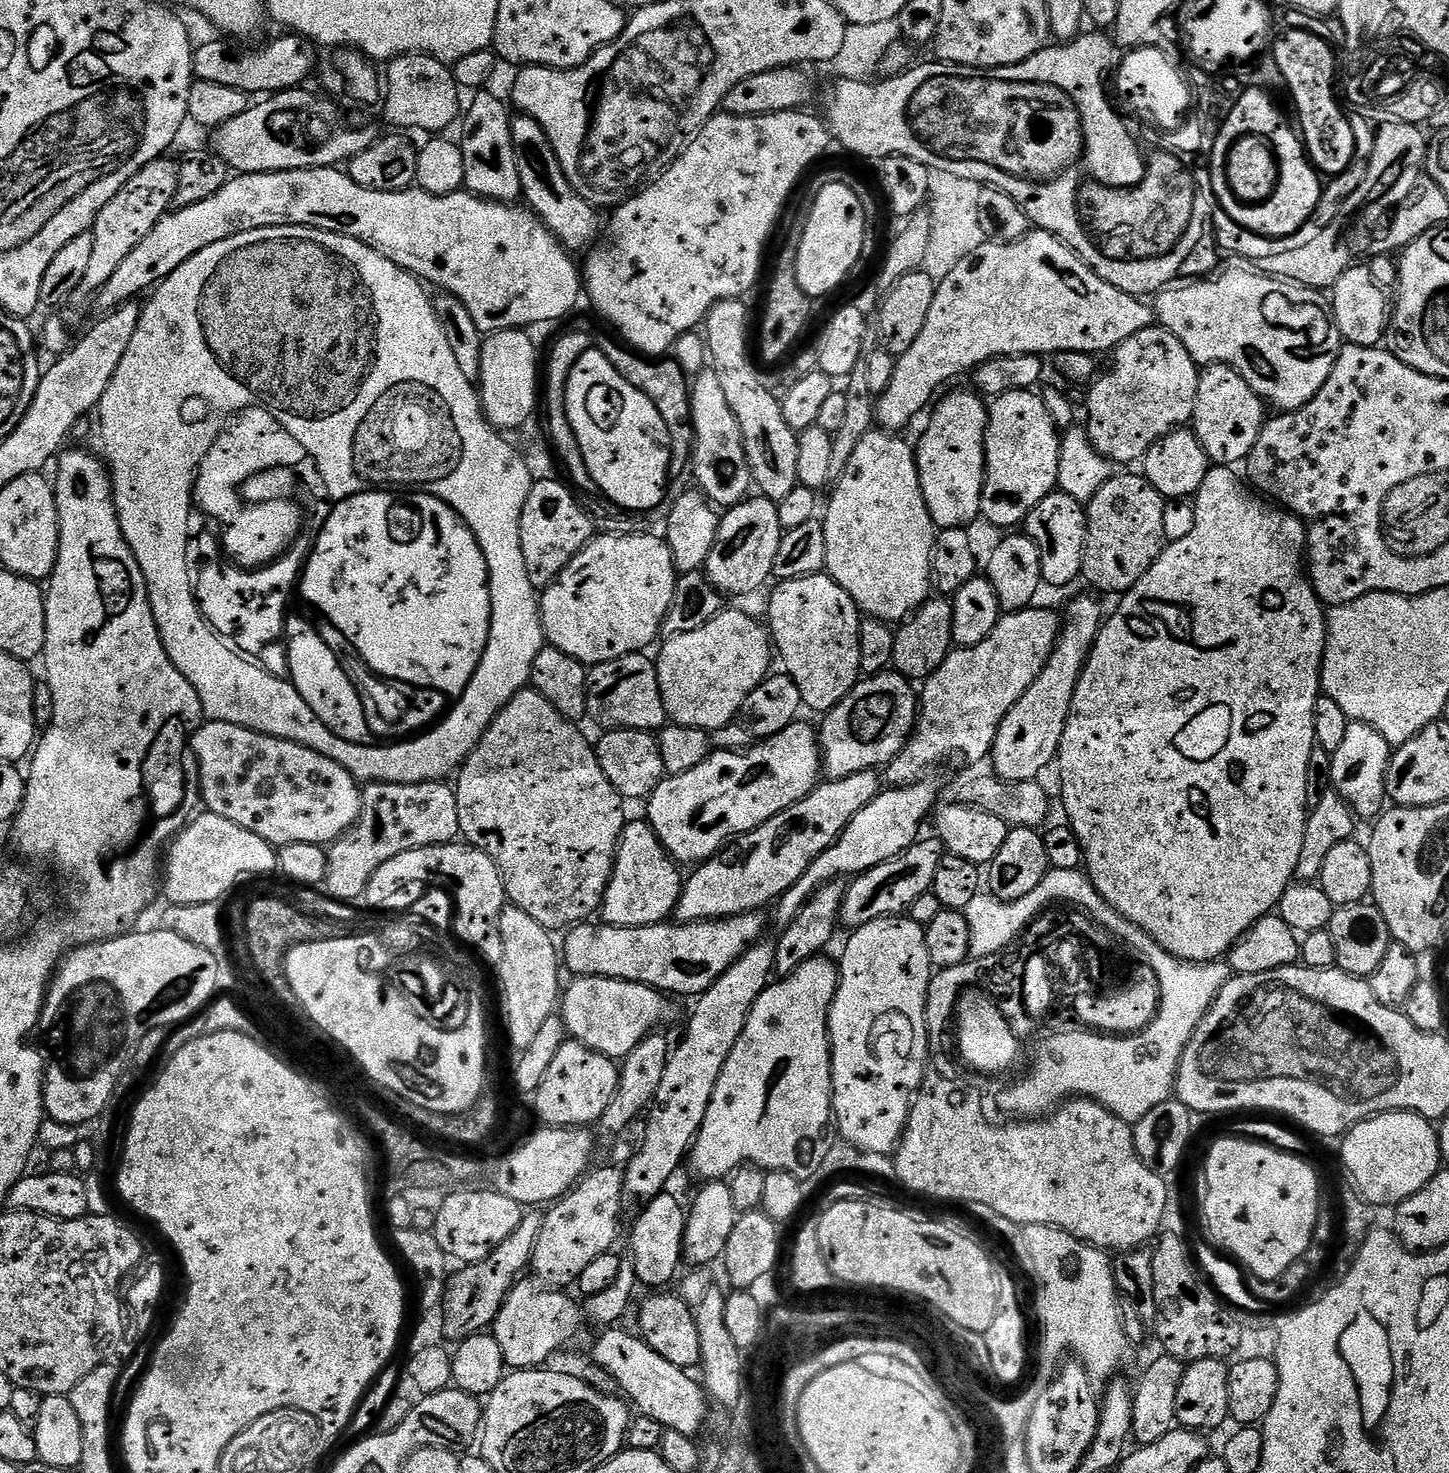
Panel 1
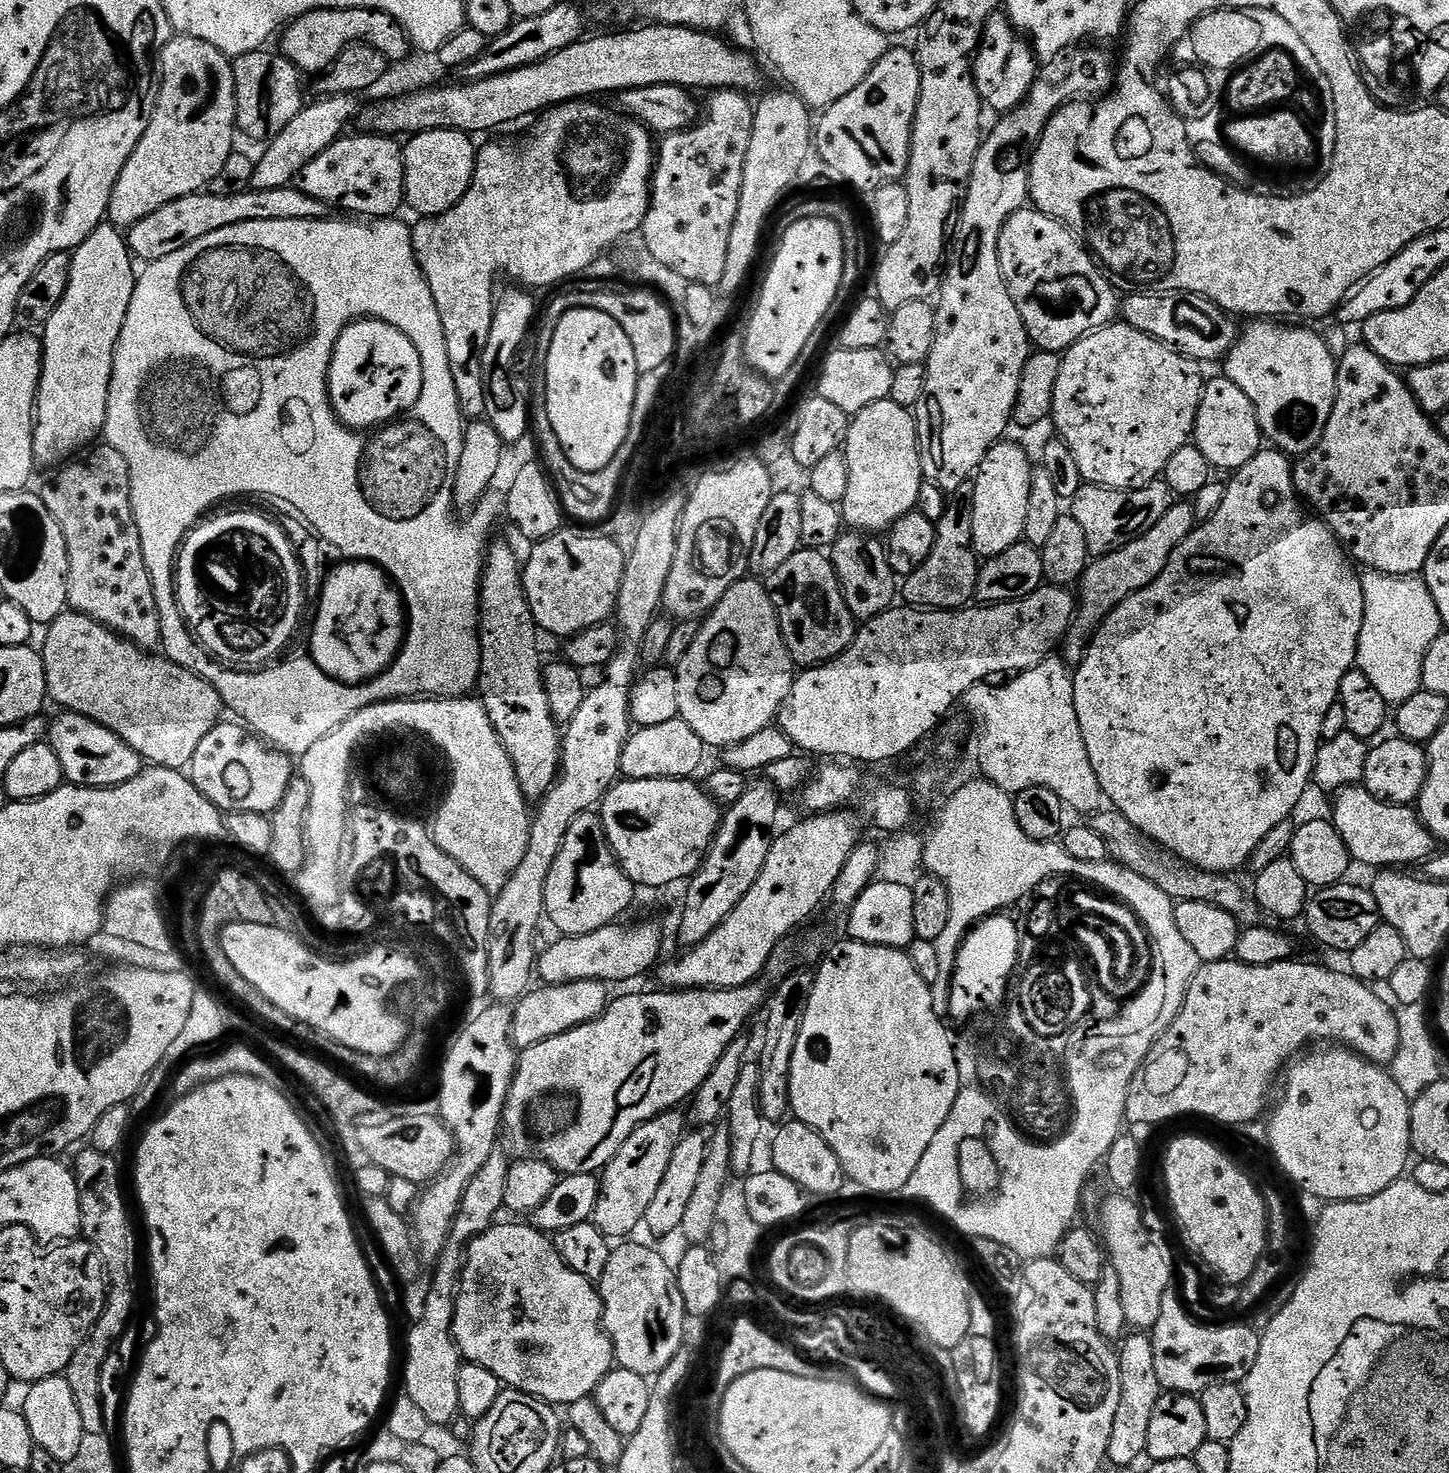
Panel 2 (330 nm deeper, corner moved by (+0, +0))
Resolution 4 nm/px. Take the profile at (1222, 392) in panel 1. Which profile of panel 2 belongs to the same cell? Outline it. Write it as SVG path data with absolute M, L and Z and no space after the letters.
M1217 376L1217 380L1209 379L1205 383L1196 415L1194 443L1213 469L1235 470L1246 466L1250 458L1260 453L1262 433L1250 398L1246 398L1246 394L1242 394L1242 390L1238 390L1227 376Z

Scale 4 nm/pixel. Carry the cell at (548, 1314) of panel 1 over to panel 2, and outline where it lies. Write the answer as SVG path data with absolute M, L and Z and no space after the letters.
M524 1222L524 1224L500 1223L493 1223L492 1227L485 1230L483 1236L470 1241L466 1249L466 1259L460 1275L460 1286L456 1290L456 1309L452 1319L452 1337L456 1339L456 1347L459 1348L461 1357L469 1364L486 1366L486 1370L490 1370L490 1374L494 1374L500 1379L501 1385L518 1392L525 1392L527 1396L544 1400L553 1406L567 1406L578 1402L578 1398L592 1396L602 1382L602 1378L606 1378L606 1374L611 1372L614 1367L612 1343L608 1333L602 1327L604 1307L600 1301L597 1285L591 1280L582 1278L582 1274L570 1270L566 1266L566 1262L562 1262L555 1243L539 1228L533 1228L528 1222Z

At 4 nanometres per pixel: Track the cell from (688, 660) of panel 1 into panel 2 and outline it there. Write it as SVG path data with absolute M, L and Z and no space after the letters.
M756 578L734 582L734 586L726 590L724 597L701 623L698 638L694 638L682 662L675 665L679 719L684 720L686 726L690 726L690 730L694 730L694 734L698 734L709 749L723 750L738 742L746 742L746 738L758 734L758 730L773 727L780 715L782 702L786 702L786 694L790 694L792 689L792 668L794 661L784 644L780 620L767 587Z

